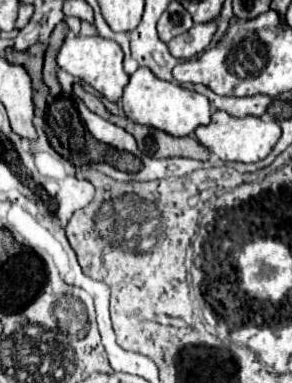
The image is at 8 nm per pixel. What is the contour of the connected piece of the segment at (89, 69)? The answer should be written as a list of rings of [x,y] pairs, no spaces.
[[[69,32],[59,56],[57,56],[57,64],[67,70],[69,74],[81,78],[83,82],[91,84],[99,94],[103,94],[105,98],[117,102],[123,94],[125,84],[129,82],[129,76],[123,68],[123,50],[115,40],[105,40],[101,36],[81,36],[81,34],[73,34]]]

